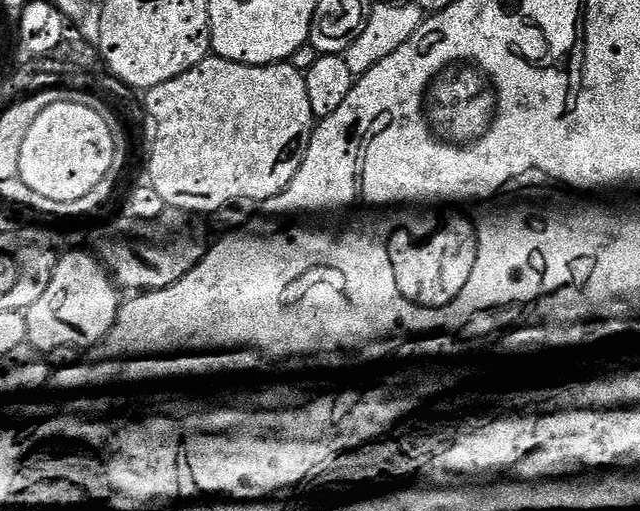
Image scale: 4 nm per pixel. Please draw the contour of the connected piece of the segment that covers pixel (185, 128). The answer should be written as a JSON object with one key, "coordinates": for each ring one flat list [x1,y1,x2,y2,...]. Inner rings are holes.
{"coordinates":[[206,58,202,64,196,64,191,70,163,82,159,86,148,89,145,104,149,107,149,116,153,119,153,149,149,152,149,170,147,177,154,183,155,189,165,201,186,200,189,203,188,211,193,214,205,212,211,214,221,204,226,204,239,198,251,198,258,202,270,200,279,194,295,178,301,165,303,145,313,135,315,117,311,110,311,102,307,99,307,82,302,69,294,68,292,63,280,64,236,64,233,60,220,58]]}

